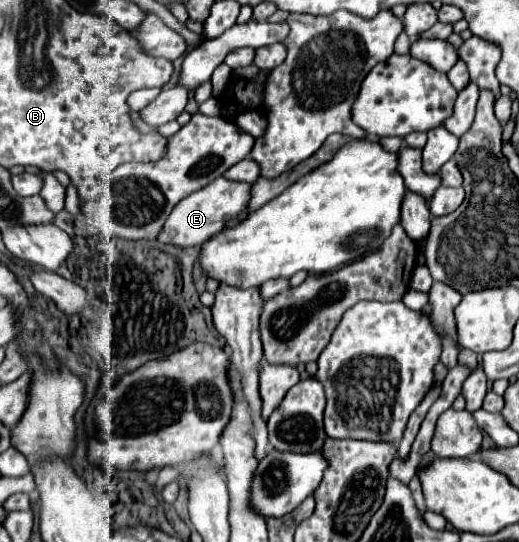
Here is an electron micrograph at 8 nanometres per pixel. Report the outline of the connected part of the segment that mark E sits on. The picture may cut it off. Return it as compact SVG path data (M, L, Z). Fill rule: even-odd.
M217 177L217 181L211 181L209 185L205 185L205 189L191 193L189 197L181 199L173 207L173 213L169 215L163 231L159 233L159 241L171 243L171 245L181 245L181 247L201 245L215 233L219 233L225 227L225 223L229 223L233 217L241 215L247 209L249 201L251 201L251 189L253 189L251 183Z

